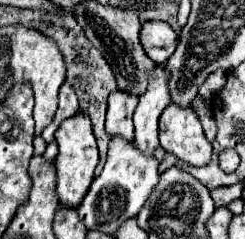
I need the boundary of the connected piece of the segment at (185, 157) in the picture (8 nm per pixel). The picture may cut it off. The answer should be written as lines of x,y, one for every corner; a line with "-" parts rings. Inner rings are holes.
170,104
160,116
160,146
190,166
206,166
212,158
212,144
204,136
194,110

